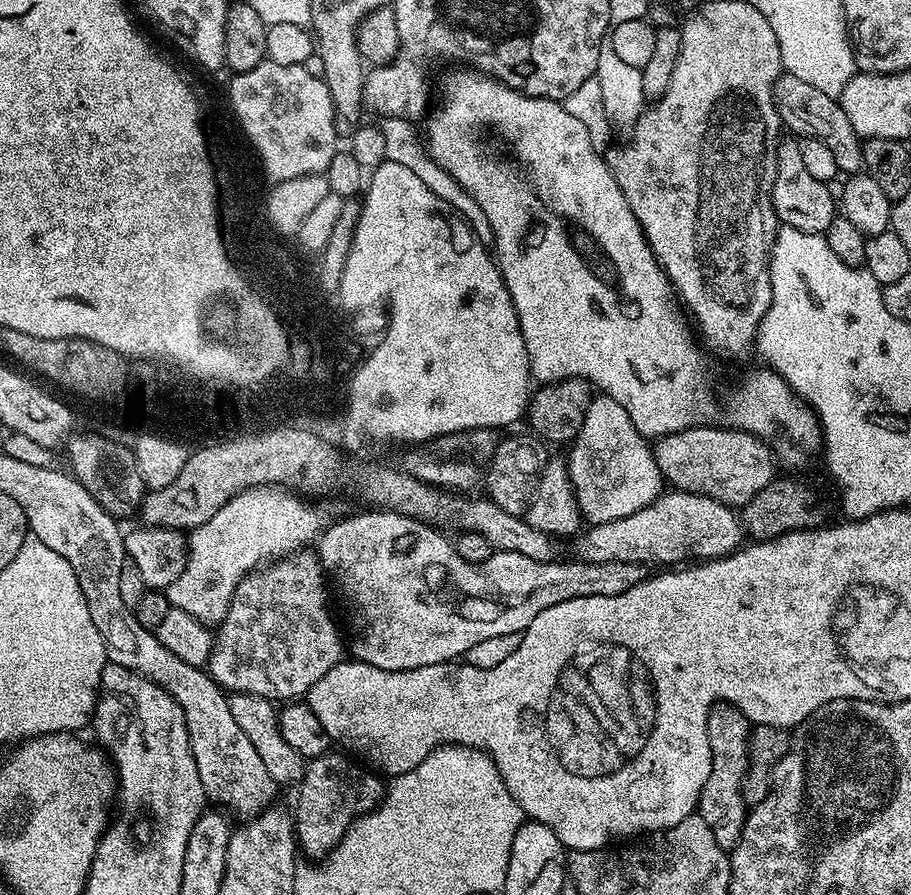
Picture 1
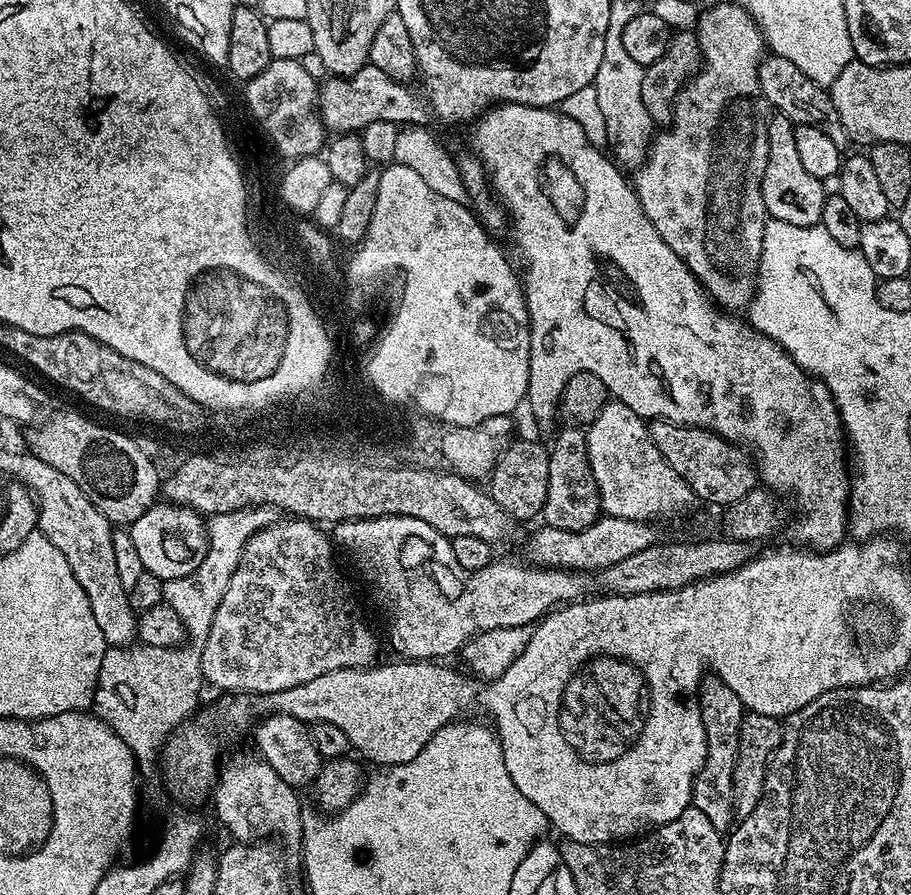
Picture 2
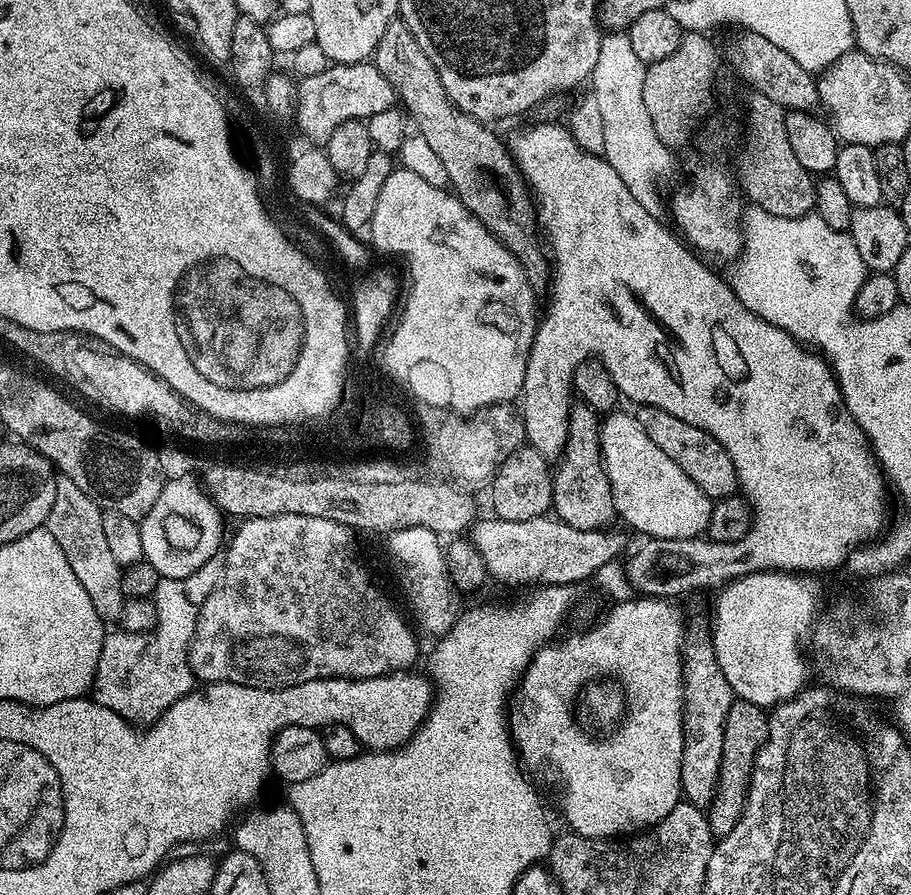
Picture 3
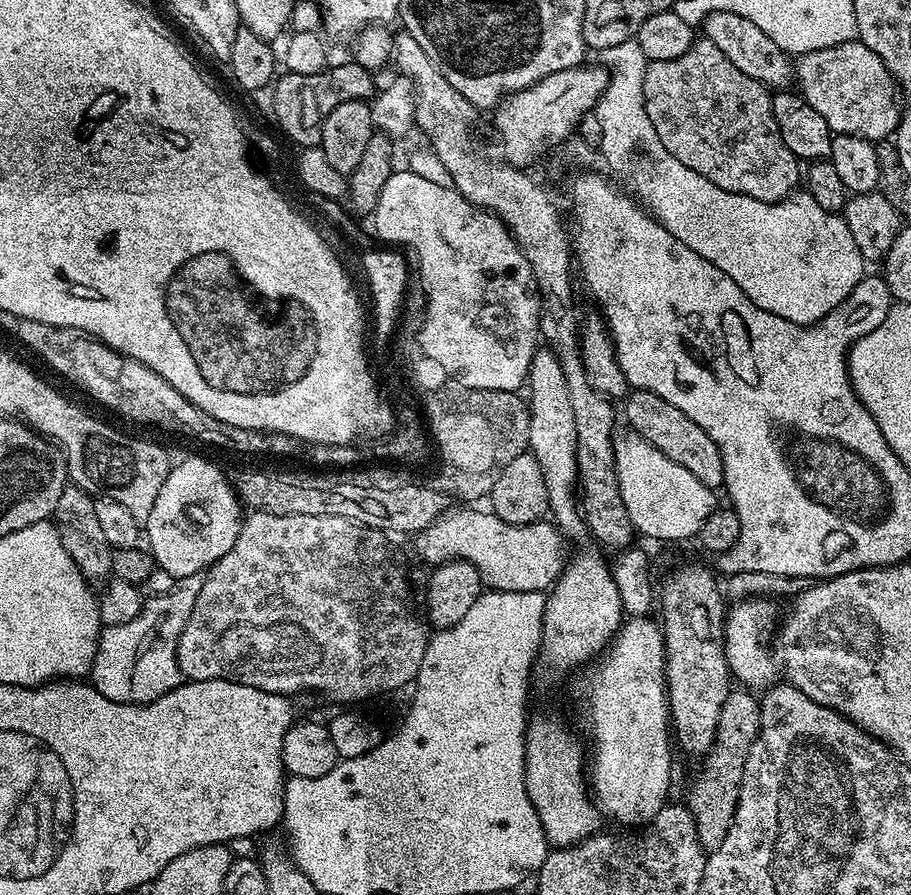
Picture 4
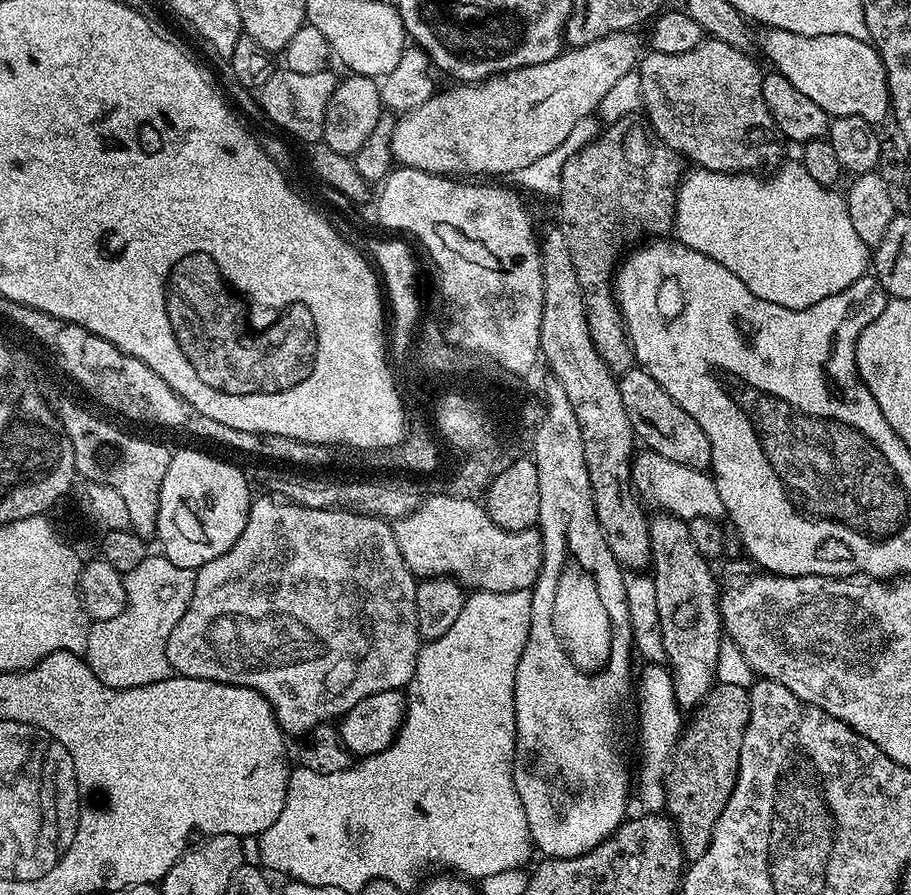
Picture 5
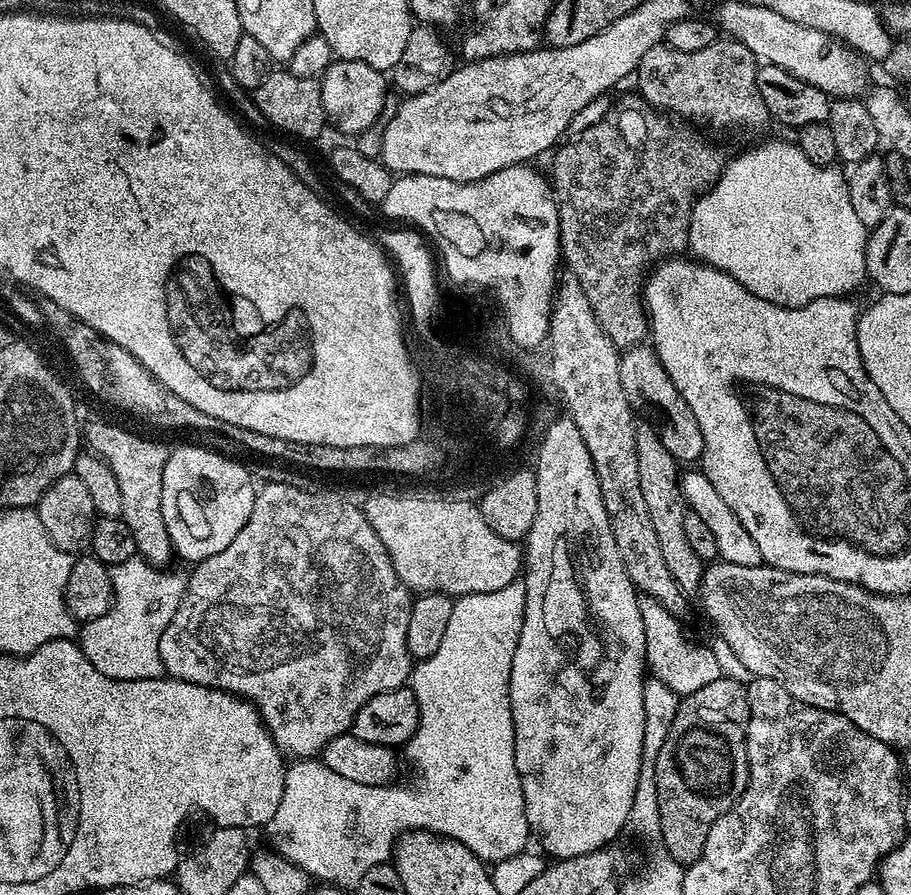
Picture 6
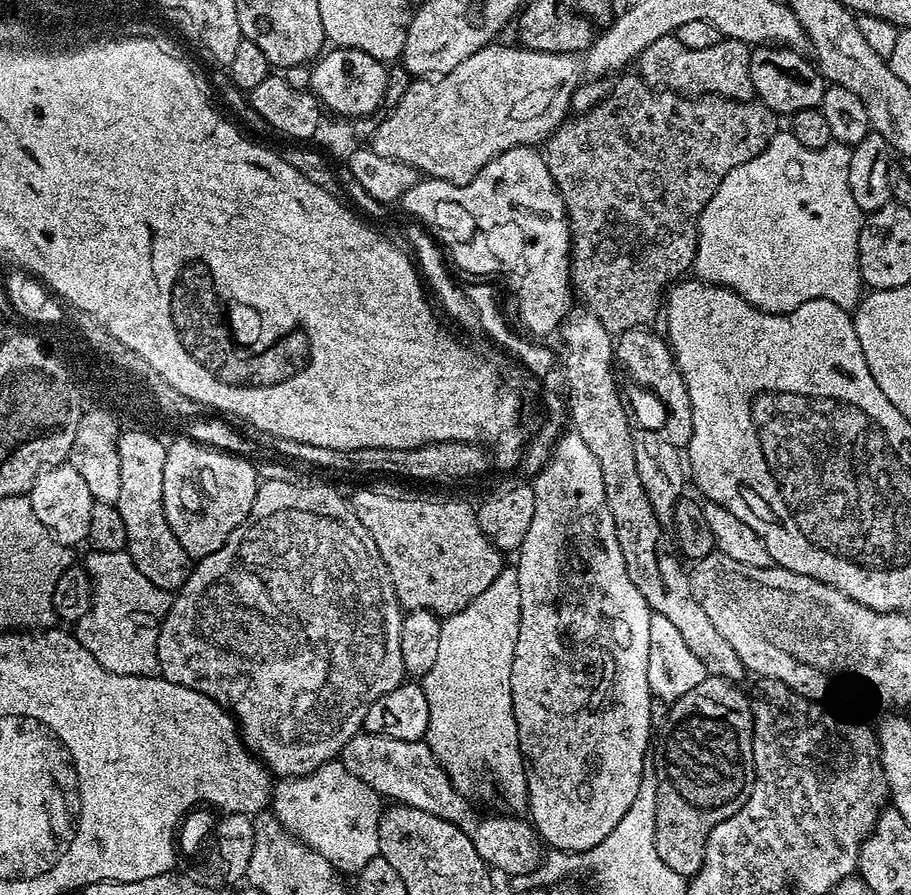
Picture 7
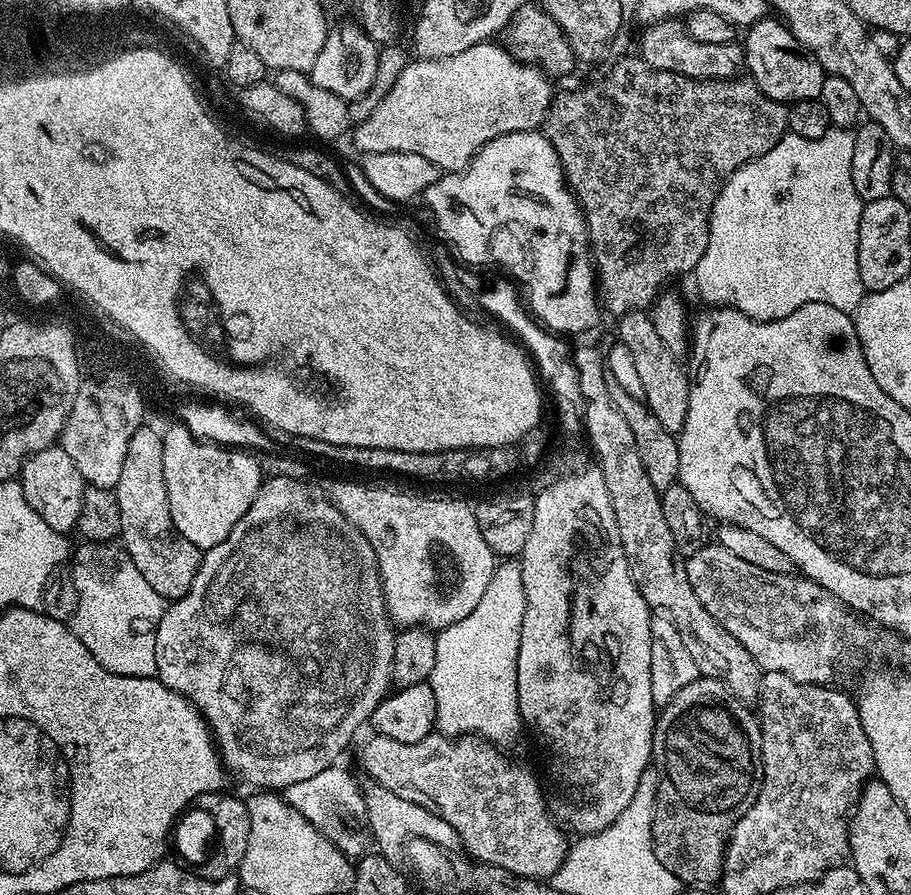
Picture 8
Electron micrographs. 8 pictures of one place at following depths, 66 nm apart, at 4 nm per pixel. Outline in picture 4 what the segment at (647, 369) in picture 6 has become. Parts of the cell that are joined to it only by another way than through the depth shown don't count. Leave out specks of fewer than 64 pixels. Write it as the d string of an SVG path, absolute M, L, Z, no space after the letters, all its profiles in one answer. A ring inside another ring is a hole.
M632 390L623 401L622 407L623 419L624 416L628 419L627 427L646 438L650 446L662 450L662 454L666 454L670 462L678 462L678 466L690 470L690 474L694 474L694 478L698 478L698 482L708 488L716 490L723 485L724 463L718 454L718 446L714 446L710 434L706 434L706 430L702 430L698 422L690 422L690 418L686 418L686 414L678 410L678 406L670 406L666 398L658 398L658 394L653 392Z

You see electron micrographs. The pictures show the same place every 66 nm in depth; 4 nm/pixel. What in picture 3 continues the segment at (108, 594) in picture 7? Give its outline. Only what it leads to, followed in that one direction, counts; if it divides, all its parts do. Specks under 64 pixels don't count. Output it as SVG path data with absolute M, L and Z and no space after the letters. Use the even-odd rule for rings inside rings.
M219 563L203 564L197 572L181 580L161 579L156 588L154 603L156 606L156 624L148 632L128 632L117 630L109 631L104 638L102 654L98 654L98 670L92 683L90 692L96 701L118 714L124 720L137 726L147 726L153 720L158 720L160 715L178 698L188 696L197 687L198 681L192 673L188 661L188 647L194 638L194 630L198 626L200 607L210 598L210 594L221 583L222 568Z

